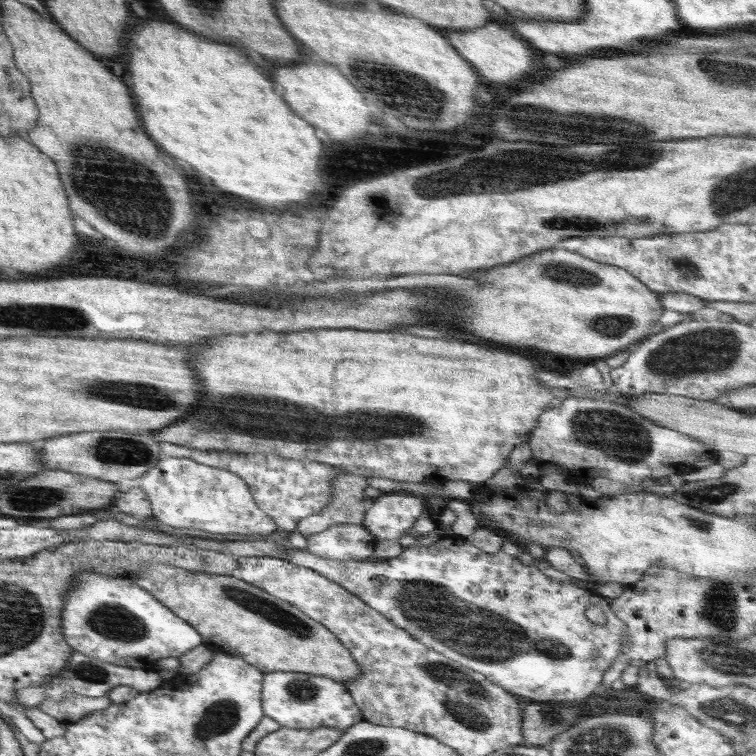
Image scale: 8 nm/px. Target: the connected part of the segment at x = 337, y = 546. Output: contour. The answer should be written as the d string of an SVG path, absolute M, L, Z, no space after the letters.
M338 524L307 537L306 550L330 560L363 561L373 556L376 543L362 524Z

